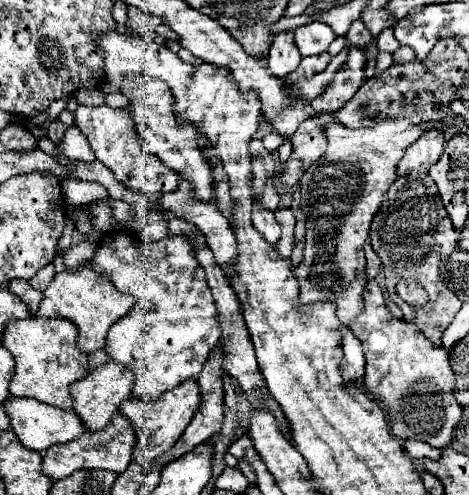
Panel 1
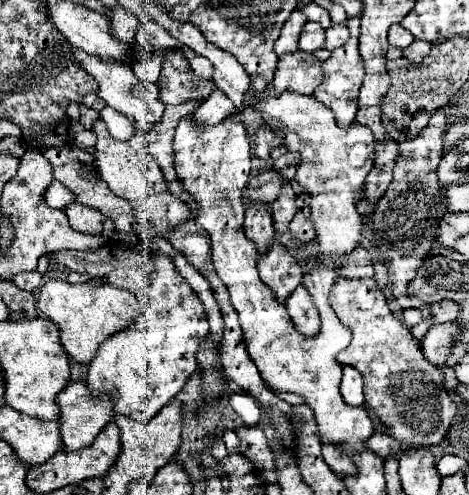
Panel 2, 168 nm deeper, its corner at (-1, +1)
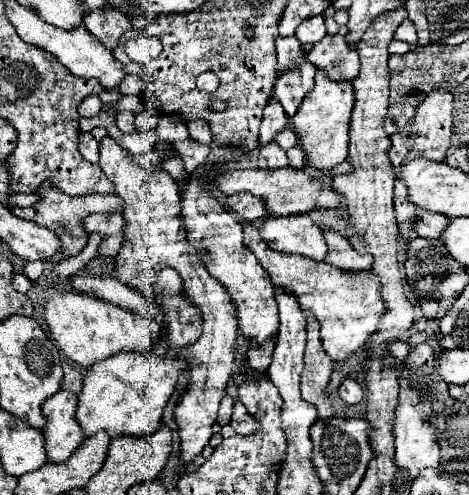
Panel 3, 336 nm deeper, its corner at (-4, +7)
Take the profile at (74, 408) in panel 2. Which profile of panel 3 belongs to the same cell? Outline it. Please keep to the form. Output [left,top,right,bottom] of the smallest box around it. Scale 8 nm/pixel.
[42,389,86,461]

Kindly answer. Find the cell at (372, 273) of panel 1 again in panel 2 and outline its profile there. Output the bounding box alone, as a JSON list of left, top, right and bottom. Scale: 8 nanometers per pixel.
[337,247,375,277]

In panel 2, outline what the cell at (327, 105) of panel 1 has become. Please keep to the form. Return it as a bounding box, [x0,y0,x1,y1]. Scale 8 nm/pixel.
[313,15,363,127]

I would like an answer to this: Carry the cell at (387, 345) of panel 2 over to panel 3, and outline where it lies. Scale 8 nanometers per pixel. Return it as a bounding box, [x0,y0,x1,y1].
[244,225,384,361]

